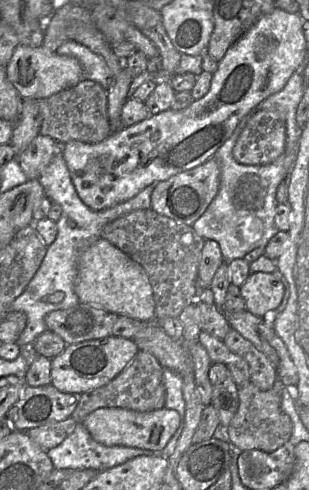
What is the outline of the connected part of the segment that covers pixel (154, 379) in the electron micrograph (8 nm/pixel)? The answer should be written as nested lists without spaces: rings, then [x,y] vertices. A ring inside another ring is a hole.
[[[138,350],[128,366],[106,385],[82,393],[71,417],[76,423],[99,408],[120,407],[138,412],[148,412],[164,408],[166,390],[163,383],[163,367],[149,352]]]

